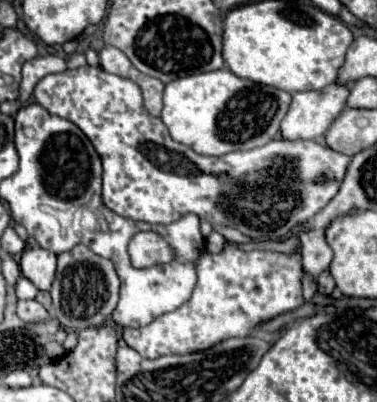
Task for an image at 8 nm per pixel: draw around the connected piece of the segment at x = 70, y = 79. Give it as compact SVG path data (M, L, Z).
M82 66L60 74L48 74L34 88L34 98L50 114L74 122L94 144L104 166L104 206L124 218L142 220L150 224L170 224L182 218L184 214L194 212L202 220L208 220L212 226L234 226L242 234L252 236L260 242L282 240L290 236L298 226L308 222L318 210L322 210L322 206L326 206L330 198L334 198L350 162L346 154L330 150L326 144L318 144L314 140L288 138L276 138L270 140L266 146L246 152L230 152L220 158L200 156L188 146L174 142L162 120L152 118L146 112L138 84L122 76L110 74L102 70L102 66Z

